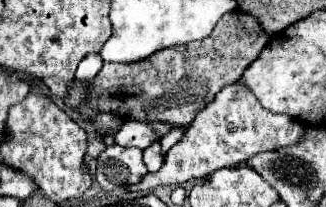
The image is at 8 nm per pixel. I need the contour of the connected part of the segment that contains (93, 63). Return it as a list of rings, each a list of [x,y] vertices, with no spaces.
[[[97,53],[87,55],[87,57],[79,63],[79,67],[77,67],[77,77],[75,77],[75,79],[87,83],[87,79],[91,79],[91,77],[95,77],[95,75],[99,73],[101,65],[103,65],[101,55],[97,55]]]

